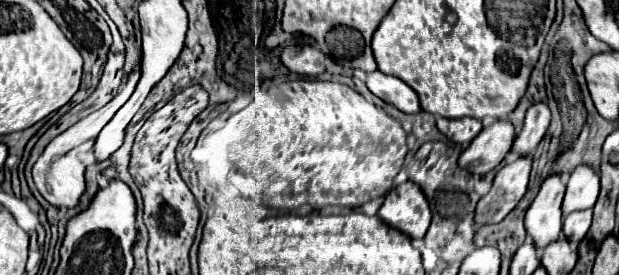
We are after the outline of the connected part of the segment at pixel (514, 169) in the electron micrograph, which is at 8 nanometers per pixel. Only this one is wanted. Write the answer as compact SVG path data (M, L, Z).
M533 155L519 157L513 163L507 163L493 181L491 191L481 197L475 209L475 221L477 225L485 223L499 223L503 217L515 209L515 205L521 201L521 197L527 191L529 173L531 173Z

